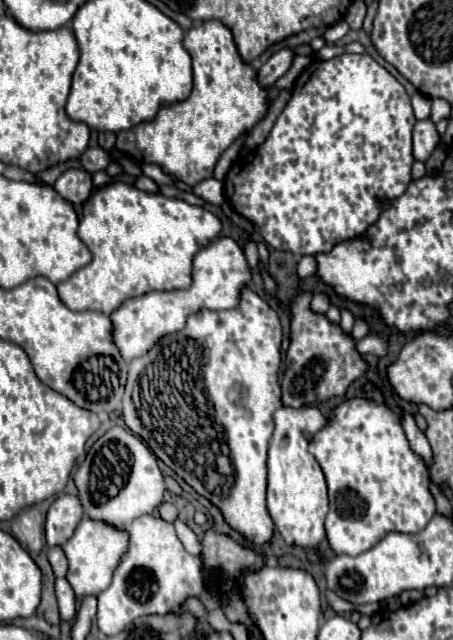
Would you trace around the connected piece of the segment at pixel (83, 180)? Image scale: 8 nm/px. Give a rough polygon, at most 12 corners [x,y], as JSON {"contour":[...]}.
{"contour":[[69,168],[53,188],[73,206],[93,194],[93,178]]}

